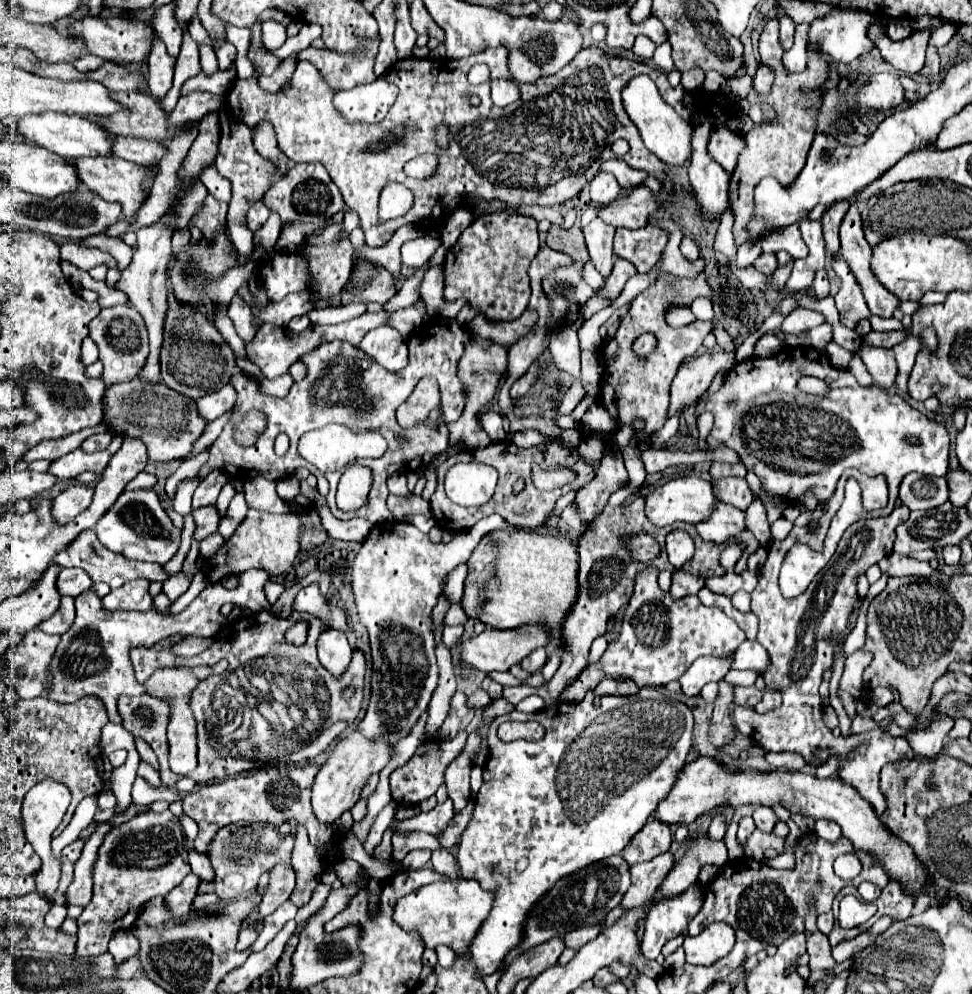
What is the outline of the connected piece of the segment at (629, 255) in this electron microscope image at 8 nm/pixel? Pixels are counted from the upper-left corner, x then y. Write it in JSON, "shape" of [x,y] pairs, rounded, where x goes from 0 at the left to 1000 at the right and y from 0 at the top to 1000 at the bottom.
{"shape":[[[664,227],[659,231],[635,229],[633,231],[633,256],[647,262],[655,274],[668,274],[678,264],[688,235],[676,227]]]}

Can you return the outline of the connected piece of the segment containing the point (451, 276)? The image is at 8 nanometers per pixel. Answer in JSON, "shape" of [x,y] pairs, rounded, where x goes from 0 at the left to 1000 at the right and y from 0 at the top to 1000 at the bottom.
{"shape":[[[509,213],[491,219],[458,258],[458,302],[478,300],[480,306],[505,322],[530,322],[544,304],[543,270],[555,254],[552,223],[528,213]]]}

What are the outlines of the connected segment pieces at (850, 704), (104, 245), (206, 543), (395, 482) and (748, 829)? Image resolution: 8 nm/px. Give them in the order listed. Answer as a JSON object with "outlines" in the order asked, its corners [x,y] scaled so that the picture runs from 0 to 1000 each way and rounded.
{"outlines":[[[[862,693],[864,705],[873,720],[877,723],[881,719],[881,705],[880,703],[871,696]]],[[[108,235],[79,241],[79,245],[90,247],[90,249],[100,249],[100,252],[106,252],[106,254],[112,254],[112,256],[120,262],[120,266],[124,268],[124,272],[127,272],[129,268],[133,268],[135,258],[137,258],[135,249],[133,249],[124,239],[114,239],[114,237],[108,237]]],[[[222,534],[210,543],[206,544],[206,557],[211,561],[216,561],[229,545],[229,540],[224,534]]],[[[406,475],[404,479],[400,479],[398,489],[400,489],[400,495],[406,497],[406,499],[415,499],[415,501],[421,501],[423,499],[423,495],[419,493],[417,477],[413,477],[413,475]]],[[[766,821],[766,823],[760,825],[758,847],[760,847],[762,853],[764,853],[764,849],[769,847],[769,843],[775,839],[775,835],[777,835],[777,829],[775,829],[775,823],[773,823],[773,821]]]]}

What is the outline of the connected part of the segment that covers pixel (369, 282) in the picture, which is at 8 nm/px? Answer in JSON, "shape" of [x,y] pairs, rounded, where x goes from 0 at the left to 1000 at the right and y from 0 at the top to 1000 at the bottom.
{"shape":[[[365,262],[361,270],[361,280],[351,292],[351,304],[390,304],[396,306],[406,296],[406,286],[402,274],[392,266],[380,266],[376,262]]]}

